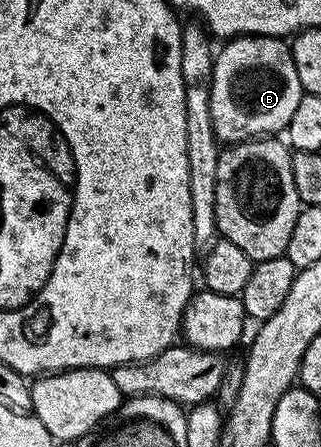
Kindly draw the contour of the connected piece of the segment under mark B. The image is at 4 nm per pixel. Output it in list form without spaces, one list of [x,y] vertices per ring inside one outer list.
[[[240,35],[230,38],[224,45],[227,46],[215,54],[209,95],[209,115],[213,115],[215,138],[224,146],[229,146],[254,141],[256,137],[282,134],[304,94],[301,79],[297,79],[297,67],[293,67],[290,44],[282,37]]]

